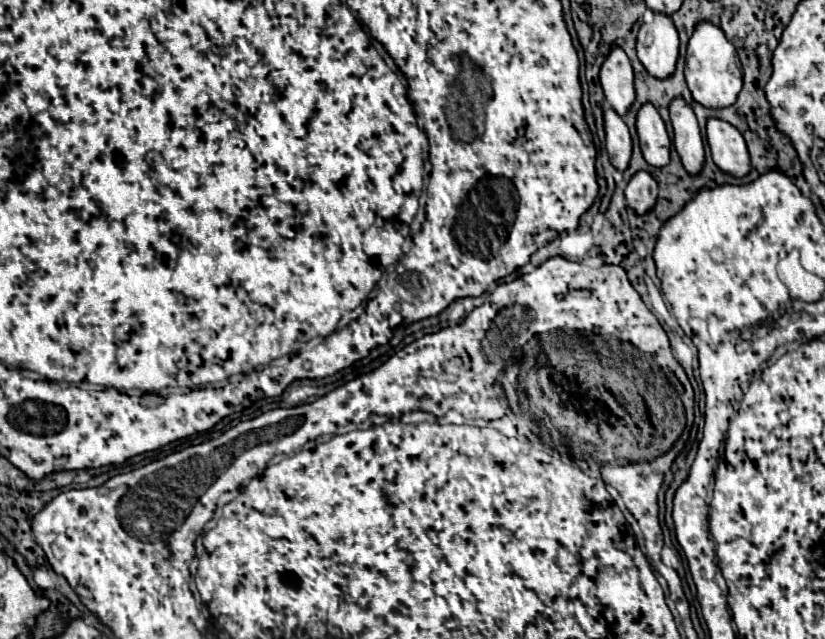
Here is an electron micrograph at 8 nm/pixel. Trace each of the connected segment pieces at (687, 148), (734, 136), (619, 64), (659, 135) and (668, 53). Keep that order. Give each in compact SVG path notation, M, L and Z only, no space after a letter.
M684 97L672 99L670 119L674 127L674 145L682 163L686 163L688 171L698 171L698 167L702 167L704 147L702 147L702 137L700 137L696 115L692 107L684 101Z
M708 119L706 123L706 139L712 151L714 163L722 167L722 171L744 177L750 171L750 157L740 131L722 119Z
M612 45L610 53L606 55L600 67L600 83L606 95L608 105L618 113L624 115L632 105L634 93L634 73L630 59L622 51L622 47Z
M644 103L636 113L636 131L644 159L654 167L664 167L670 161L670 137L652 103Z
M654 13L652 23L642 23L636 51L650 75L664 79L674 73L678 61L678 33L666 13Z

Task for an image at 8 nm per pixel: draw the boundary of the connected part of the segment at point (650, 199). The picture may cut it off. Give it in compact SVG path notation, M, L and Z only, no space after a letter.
M636 171L632 179L626 185L626 203L636 211L636 213L646 213L650 207L656 203L658 195L658 183L648 171Z

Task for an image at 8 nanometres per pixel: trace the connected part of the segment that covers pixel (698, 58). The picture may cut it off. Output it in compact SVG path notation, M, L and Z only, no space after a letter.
M704 19L694 25L694 33L690 35L686 47L684 75L692 97L704 107L728 107L736 103L736 97L742 89L742 63L734 45L726 39L724 31L712 21Z

